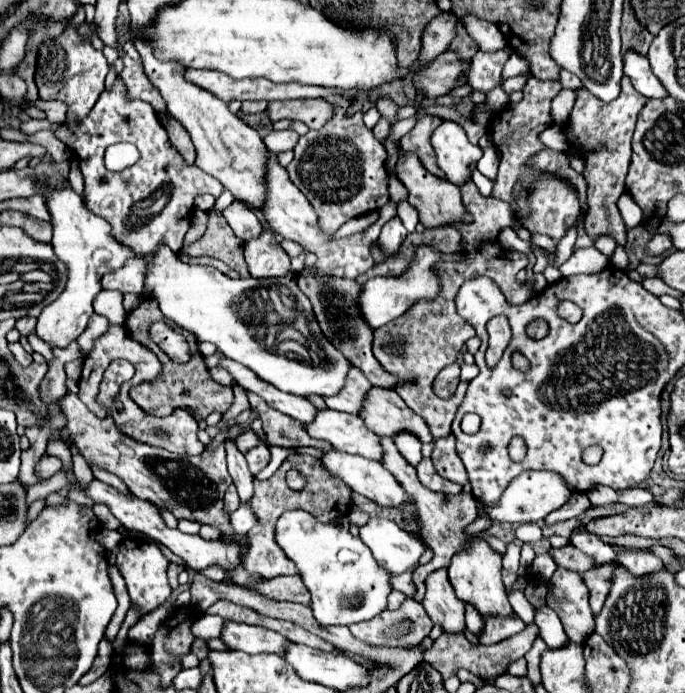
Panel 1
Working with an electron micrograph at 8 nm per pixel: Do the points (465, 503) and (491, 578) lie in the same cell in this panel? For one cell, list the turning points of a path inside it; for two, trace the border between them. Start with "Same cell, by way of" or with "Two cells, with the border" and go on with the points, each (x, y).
Two cells, with the border (448, 568), (453, 557), (468, 548), (470, 542), (474, 539), (485, 541), (494, 552), (500, 553), (501, 556)

